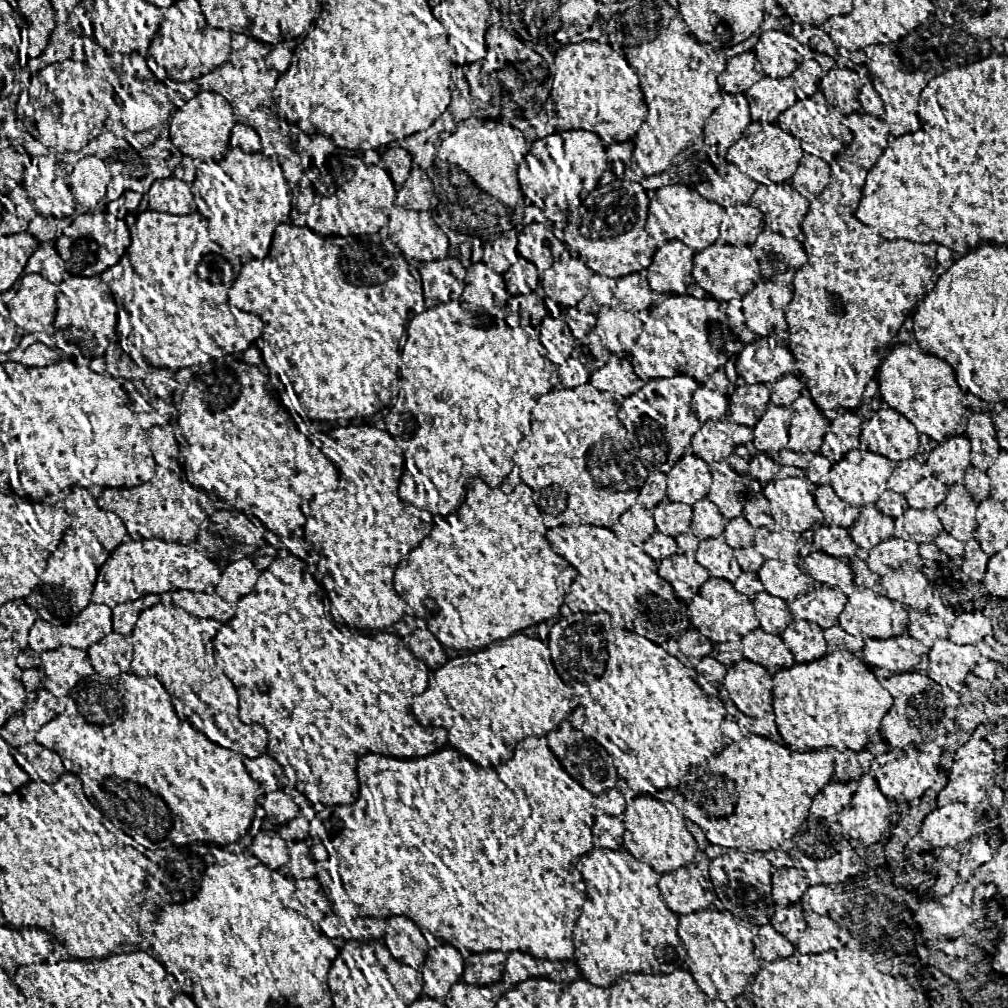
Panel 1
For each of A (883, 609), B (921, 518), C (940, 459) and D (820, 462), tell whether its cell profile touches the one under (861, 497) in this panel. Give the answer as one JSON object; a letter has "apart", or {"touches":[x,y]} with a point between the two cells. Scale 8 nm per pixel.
{"A":"apart","B":"apart","C":"apart","D":{"touches":[828,473]}}

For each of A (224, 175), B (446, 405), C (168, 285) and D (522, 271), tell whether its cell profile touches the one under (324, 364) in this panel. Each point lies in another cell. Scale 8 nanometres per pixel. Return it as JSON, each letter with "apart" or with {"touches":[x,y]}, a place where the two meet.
{"A":{"touches":[271,244]},"B":{"touches":[401,360]},"C":{"touches":[242,309]},"D":"apart"}

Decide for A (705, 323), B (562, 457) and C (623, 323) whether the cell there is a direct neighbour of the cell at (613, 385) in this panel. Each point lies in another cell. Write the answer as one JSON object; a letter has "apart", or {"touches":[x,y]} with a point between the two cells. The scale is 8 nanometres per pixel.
{"A":{"touches":[633,370]},"B":{"touches":[603,392]},"C":{"touches":[619,353]}}

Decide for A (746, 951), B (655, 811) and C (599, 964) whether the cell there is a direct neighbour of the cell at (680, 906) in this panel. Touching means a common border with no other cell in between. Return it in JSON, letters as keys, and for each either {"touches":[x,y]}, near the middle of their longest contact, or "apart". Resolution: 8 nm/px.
{"A":{"touches":[695,910]},"B":{"touches":[678,868]},"C":{"touches":[663,898]}}

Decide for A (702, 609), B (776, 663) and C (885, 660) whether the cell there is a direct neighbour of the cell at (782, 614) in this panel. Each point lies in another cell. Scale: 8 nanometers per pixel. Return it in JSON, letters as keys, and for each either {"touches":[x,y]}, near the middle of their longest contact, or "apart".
{"A":{"touches":[755,613]},"B":{"touches":[769,632]},"C":"apart"}

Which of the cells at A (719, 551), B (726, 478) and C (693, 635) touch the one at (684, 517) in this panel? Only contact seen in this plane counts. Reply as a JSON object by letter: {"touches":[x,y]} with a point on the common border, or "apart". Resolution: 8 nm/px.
{"A":"apart","B":"apart","C":"apart"}

